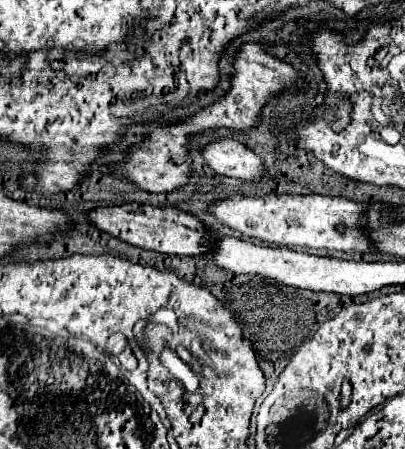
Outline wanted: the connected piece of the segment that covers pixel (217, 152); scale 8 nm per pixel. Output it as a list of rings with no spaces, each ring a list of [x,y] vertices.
[[[223,138],[219,142],[205,146],[203,158],[217,174],[229,178],[259,180],[265,174],[263,160],[253,150],[231,138]]]

